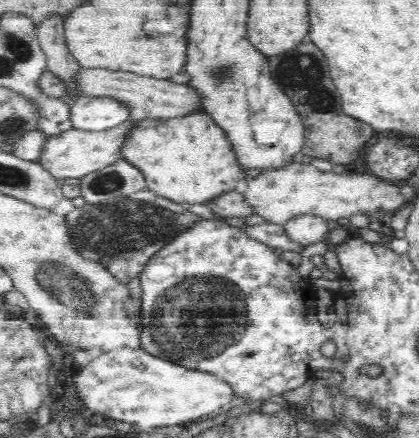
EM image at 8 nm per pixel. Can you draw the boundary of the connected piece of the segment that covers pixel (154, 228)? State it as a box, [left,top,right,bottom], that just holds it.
[68,190,197,283]

